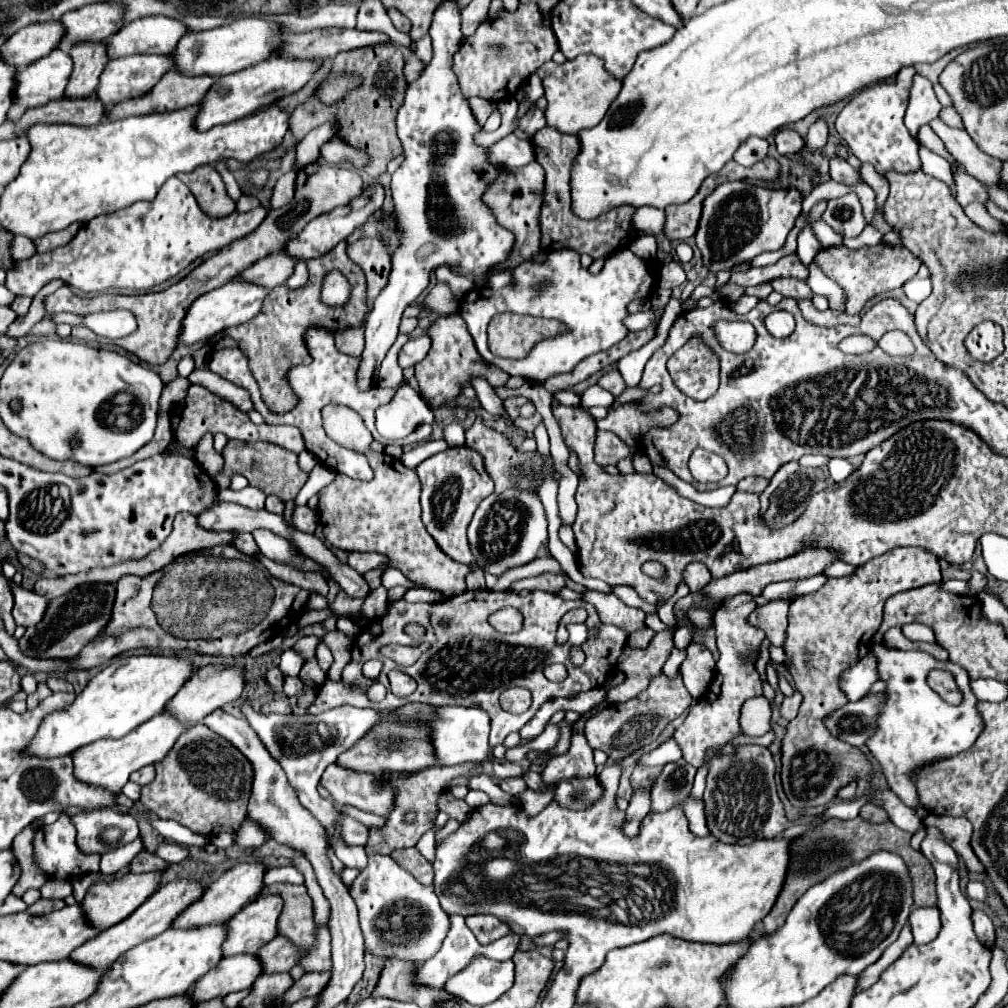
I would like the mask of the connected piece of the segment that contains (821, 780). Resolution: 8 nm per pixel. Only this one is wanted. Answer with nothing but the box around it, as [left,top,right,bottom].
[780,547,940,807]

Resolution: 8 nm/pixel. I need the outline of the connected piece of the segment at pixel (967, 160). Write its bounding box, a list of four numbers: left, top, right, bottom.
[928,117,1002,185]

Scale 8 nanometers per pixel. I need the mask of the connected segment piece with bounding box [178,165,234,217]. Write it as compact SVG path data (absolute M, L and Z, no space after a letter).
M202 165L194 173L178 175L178 179L194 193L198 205L210 217L226 217L234 211L234 201L226 195L222 177L212 165Z

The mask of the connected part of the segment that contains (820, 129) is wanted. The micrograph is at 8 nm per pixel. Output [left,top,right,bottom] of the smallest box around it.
[804,119,828,153]

